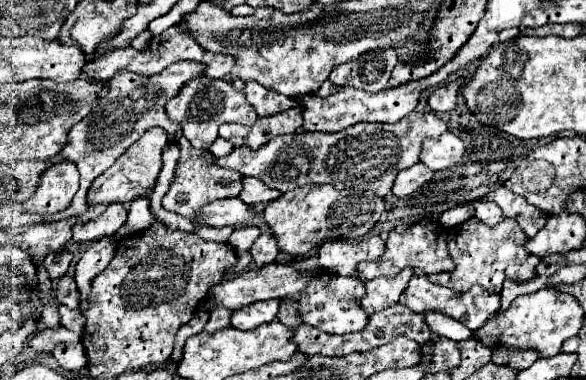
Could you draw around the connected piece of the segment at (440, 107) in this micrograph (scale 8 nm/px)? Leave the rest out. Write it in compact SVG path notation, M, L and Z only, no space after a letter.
M455 79L451 83L445 83L445 87L437 87L431 91L431 97L427 99L427 105L437 113L447 113L457 107L457 97L461 91L463 79Z

